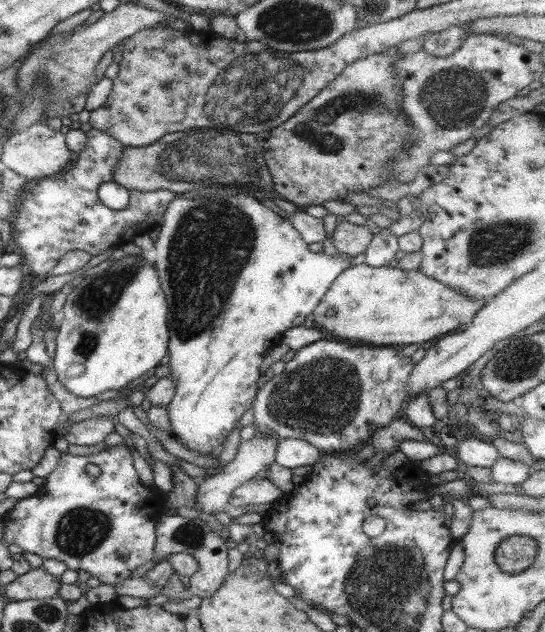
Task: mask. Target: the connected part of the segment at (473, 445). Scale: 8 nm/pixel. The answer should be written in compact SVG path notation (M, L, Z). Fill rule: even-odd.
M478 434L467 437L452 450L457 460L469 467L490 468L500 458L492 442L483 441Z

